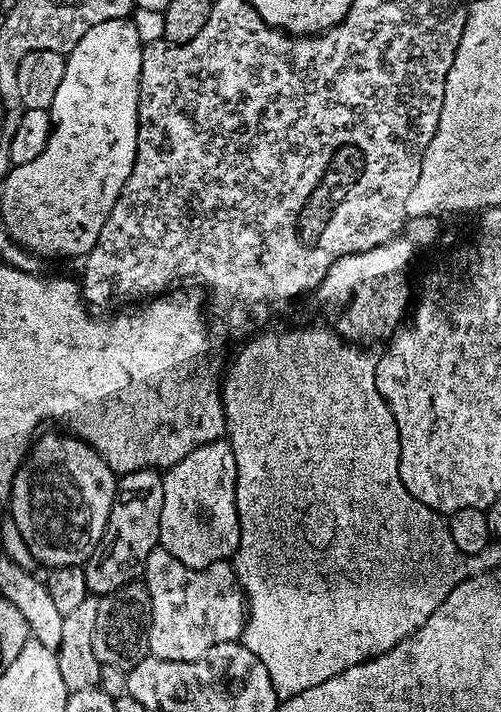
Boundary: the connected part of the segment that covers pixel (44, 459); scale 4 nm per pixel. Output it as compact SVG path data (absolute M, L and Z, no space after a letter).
M52 430L56 432L41 431L39 435L32 441L31 452L25 456L24 463L16 472L16 477L12 483L12 494L10 497L10 519L16 523L18 530L22 534L22 538L26 538L26 546L30 546L30 554L33 561L37 565L48 564L49 569L61 568L62 566L70 566L71 564L83 565L92 557L92 551L98 546L98 542L102 538L102 534L106 530L106 522L110 518L110 510L112 503L116 497L116 490L118 487L117 473L110 470L110 466L106 466L106 462L94 449L86 442L82 442L77 436L65 434L60 430Z

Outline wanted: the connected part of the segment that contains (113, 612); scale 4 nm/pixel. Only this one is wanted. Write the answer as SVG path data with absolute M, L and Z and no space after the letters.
M143 582L127 584L99 597L98 618L94 621L92 641L94 642L94 654L100 665L105 669L127 670L133 668L138 662L142 662L144 657L149 655L148 635L151 621L150 594Z

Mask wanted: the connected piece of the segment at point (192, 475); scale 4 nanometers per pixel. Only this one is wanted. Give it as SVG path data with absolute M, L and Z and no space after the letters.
M221 438L200 446L182 462L163 473L164 493L162 494L162 518L160 519L159 547L178 558L191 568L208 568L211 564L219 564L235 557L240 549L240 515L236 509L236 459L232 453L232 445Z

